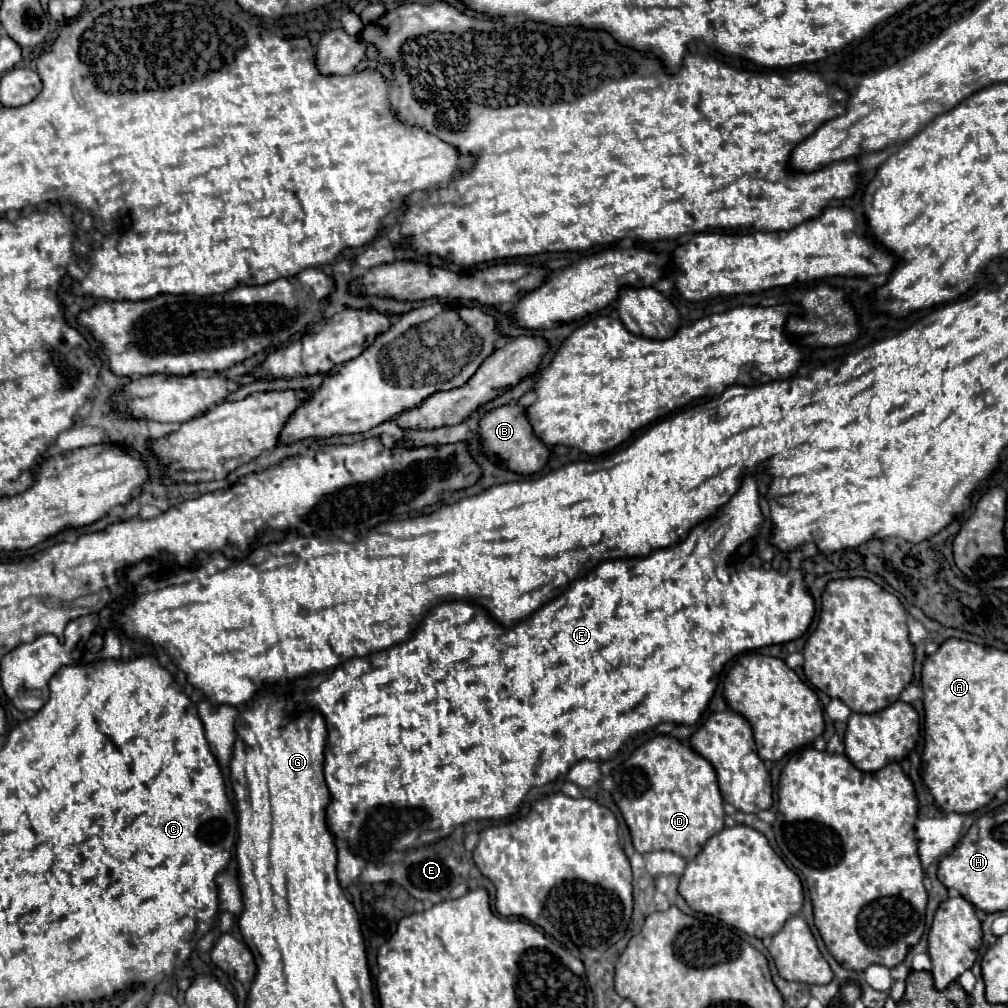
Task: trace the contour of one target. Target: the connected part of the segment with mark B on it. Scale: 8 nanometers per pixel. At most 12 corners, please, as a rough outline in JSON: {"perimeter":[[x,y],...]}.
{"perimeter":[[522,405],[480,419],[486,453],[532,475],[550,449],[534,437]]}

